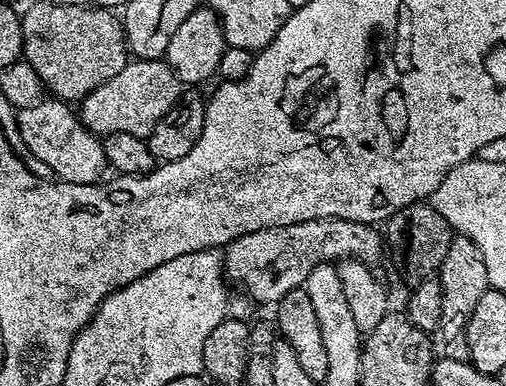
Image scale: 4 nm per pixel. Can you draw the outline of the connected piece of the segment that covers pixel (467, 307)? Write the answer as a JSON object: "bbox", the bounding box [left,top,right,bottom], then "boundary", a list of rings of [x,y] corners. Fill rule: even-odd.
{"bbox":[432,236,490,362],"boundary":[[[456,236],[452,244],[448,244],[448,256],[444,256],[444,264],[440,264],[436,277],[444,292],[444,313],[440,315],[440,324],[432,331],[434,353],[438,358],[465,362],[470,356],[466,335],[469,318],[490,285],[488,268],[484,268],[484,256],[480,256],[480,248],[476,248],[472,240]]]}

